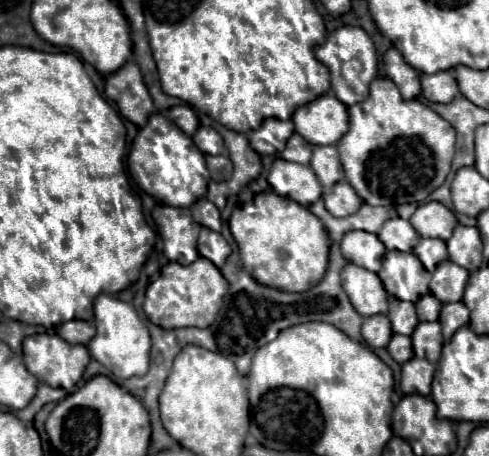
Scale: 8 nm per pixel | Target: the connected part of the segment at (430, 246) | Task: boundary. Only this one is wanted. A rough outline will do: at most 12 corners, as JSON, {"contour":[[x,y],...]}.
{"contour":[[421,239],[413,253],[429,273],[447,259],[443,239]]}

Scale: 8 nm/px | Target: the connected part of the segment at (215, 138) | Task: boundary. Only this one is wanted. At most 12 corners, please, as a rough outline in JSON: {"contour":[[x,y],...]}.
{"contour":[[199,127],[193,135],[199,151],[225,153],[223,139],[213,127]]}

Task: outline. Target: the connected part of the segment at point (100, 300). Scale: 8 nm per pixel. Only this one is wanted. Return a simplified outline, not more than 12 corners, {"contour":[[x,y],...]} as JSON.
{"contour":[[95,299],[91,357],[119,379],[149,369],[149,329],[135,307]]}

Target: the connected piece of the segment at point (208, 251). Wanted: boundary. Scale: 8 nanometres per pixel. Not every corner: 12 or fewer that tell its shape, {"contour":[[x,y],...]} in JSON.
{"contour":[[201,229],[197,251],[217,267],[231,255],[221,233]]}

